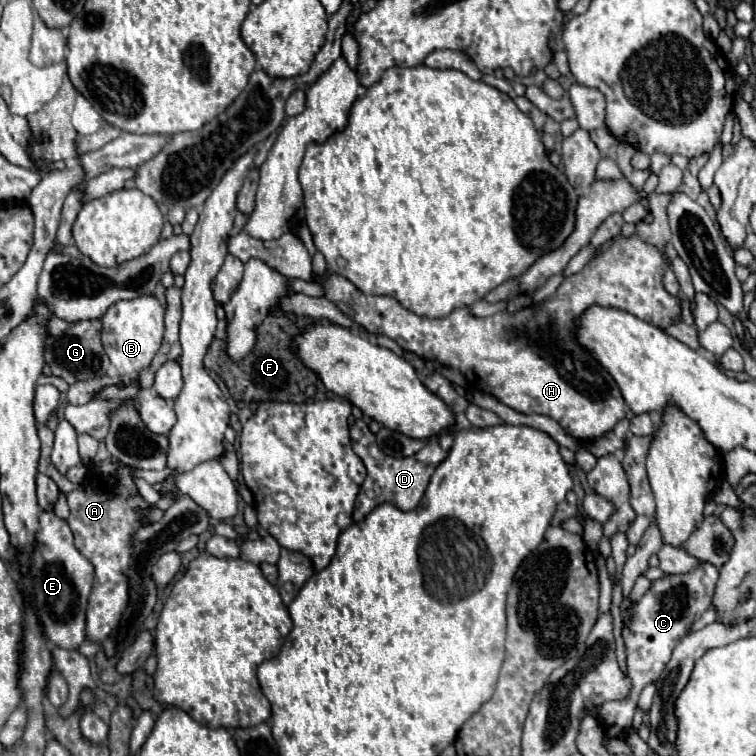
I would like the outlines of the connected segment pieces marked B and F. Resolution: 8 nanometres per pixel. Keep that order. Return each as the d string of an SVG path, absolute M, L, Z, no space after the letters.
M140 295L136 299L114 303L102 317L102 345L104 353L110 357L112 365L122 377L134 377L146 369L156 351L160 349L164 335L164 307L154 295Z
M272 311L264 319L264 323L256 329L256 333L258 333L256 347L252 349L252 353L248 357L244 357L238 363L230 361L228 353L224 351L226 343L214 339L206 353L204 367L224 379L234 401L246 401L246 403L252 403L252 401L254 403L260 403L260 401L282 401L282 403L284 401L296 401L296 403L304 401L306 387L314 385L318 381L318 377L302 365L302 361L294 355L294 351L290 347L292 337L298 335L300 329L284 313Z

